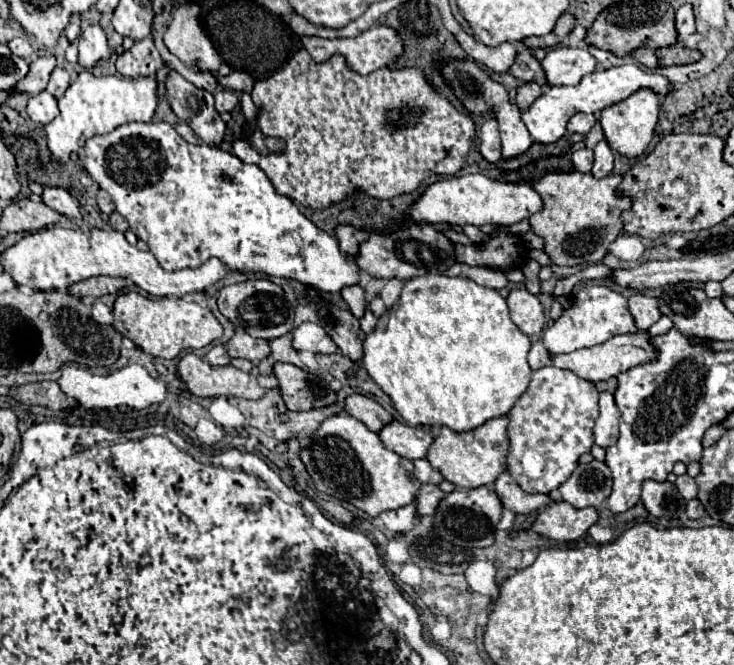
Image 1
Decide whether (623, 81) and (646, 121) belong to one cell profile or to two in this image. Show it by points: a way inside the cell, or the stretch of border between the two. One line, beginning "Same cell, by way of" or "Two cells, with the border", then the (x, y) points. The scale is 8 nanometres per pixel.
Two cells, with the border (599, 116), (606, 107), (628, 99), (630, 95), (633, 95), (640, 89), (651, 89), (656, 95), (660, 96)

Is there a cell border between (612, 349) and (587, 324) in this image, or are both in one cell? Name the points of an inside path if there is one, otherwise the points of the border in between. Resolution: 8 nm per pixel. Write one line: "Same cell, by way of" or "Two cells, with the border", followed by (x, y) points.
Two cells, with the border (540, 339), (544, 347), (552, 355), (557, 355), (594, 347), (594, 345), (608, 341), (610, 337), (615, 337), (622, 333), (635, 333), (639, 330)

